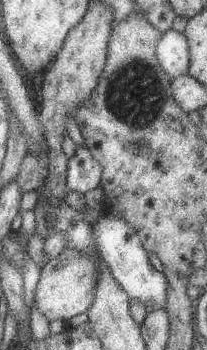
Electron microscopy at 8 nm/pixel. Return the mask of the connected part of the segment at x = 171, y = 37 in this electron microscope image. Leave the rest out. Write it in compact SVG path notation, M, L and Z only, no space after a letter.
M174 30L163 32L155 47L155 57L171 78L189 74L190 53L183 34Z

